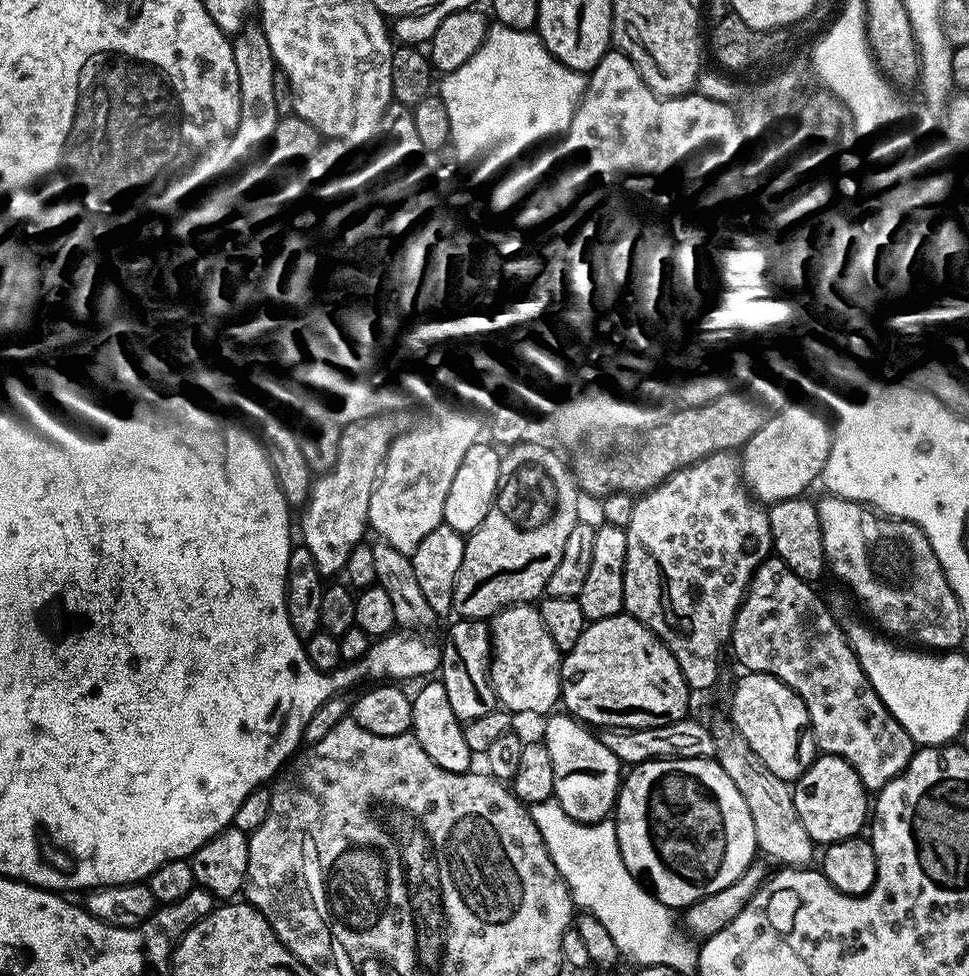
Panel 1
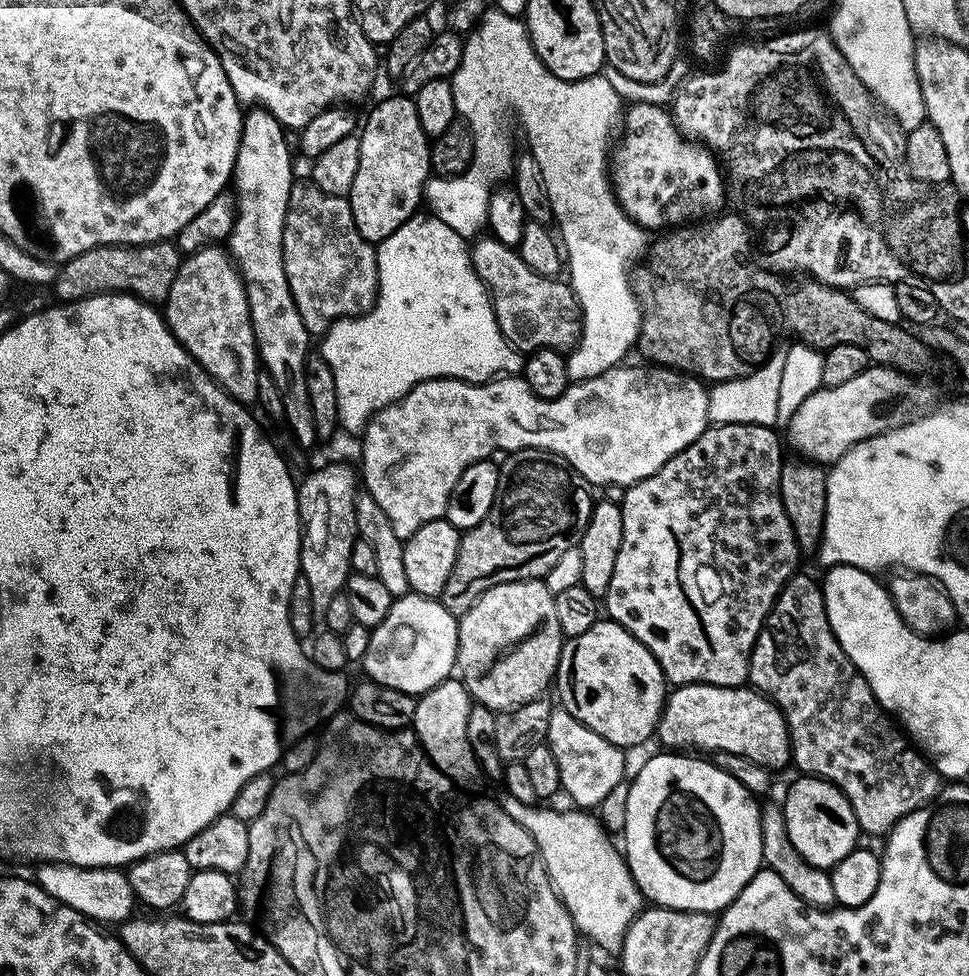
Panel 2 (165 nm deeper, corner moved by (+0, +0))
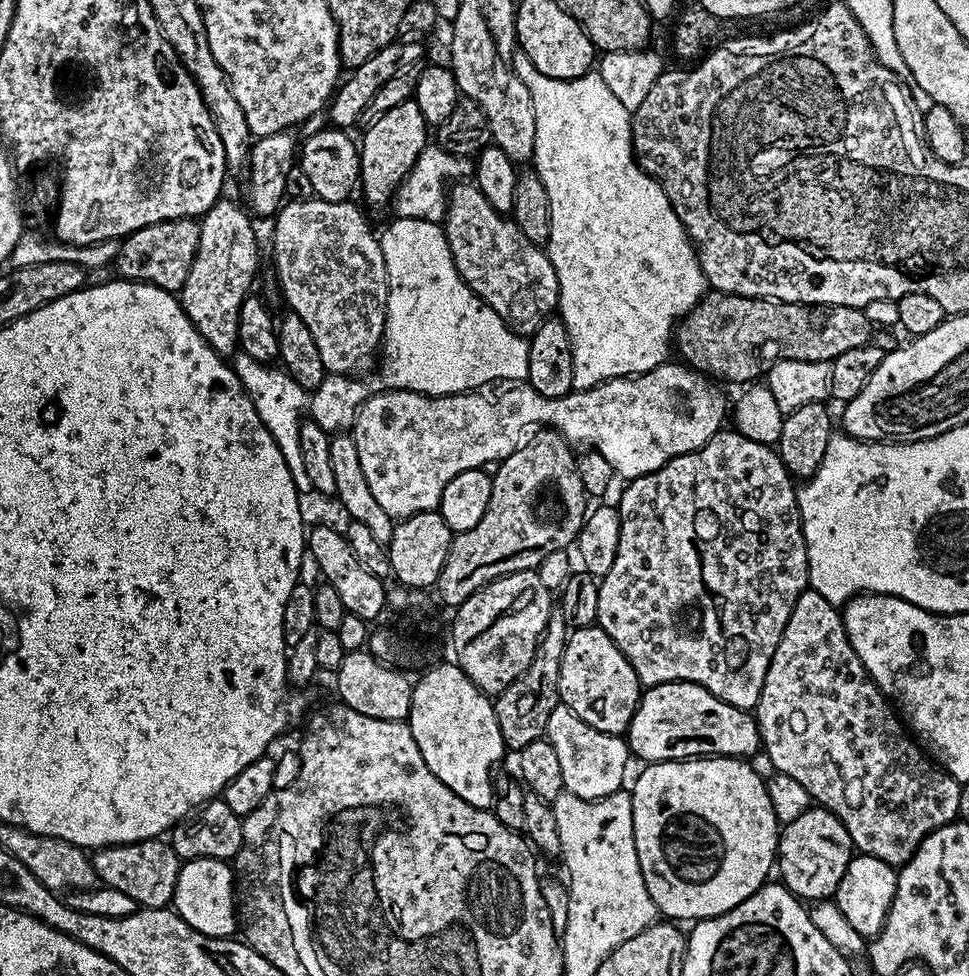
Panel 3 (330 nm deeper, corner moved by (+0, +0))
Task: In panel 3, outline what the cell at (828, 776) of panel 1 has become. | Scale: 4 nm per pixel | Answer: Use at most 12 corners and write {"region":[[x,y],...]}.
{"region":[[809,806],[783,825],[779,879],[804,902],[835,897],[846,826]]}

